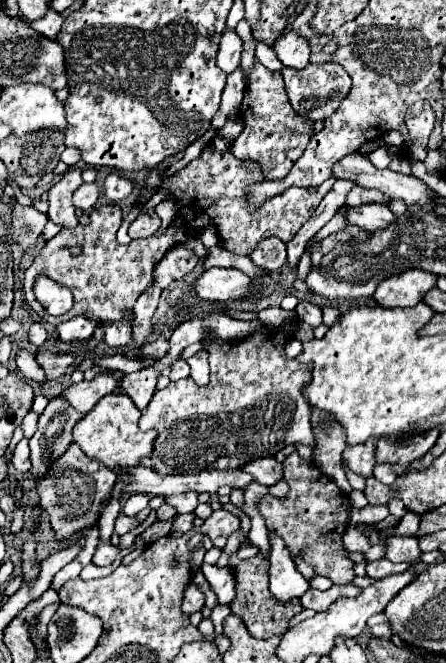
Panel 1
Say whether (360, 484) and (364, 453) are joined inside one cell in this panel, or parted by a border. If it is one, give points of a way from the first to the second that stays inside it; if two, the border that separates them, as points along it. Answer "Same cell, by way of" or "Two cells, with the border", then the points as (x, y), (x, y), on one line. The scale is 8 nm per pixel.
Two cells, with the border (341, 460), (346, 463), (346, 467), (352, 473), (366, 478)

